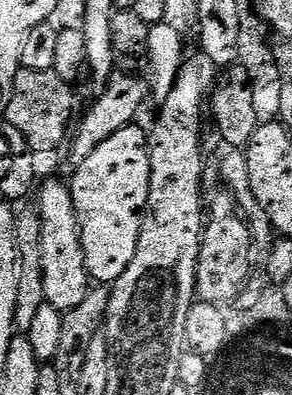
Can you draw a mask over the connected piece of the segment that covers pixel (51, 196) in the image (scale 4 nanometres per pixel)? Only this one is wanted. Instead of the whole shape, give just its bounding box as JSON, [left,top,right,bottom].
[39,179,91,313]

